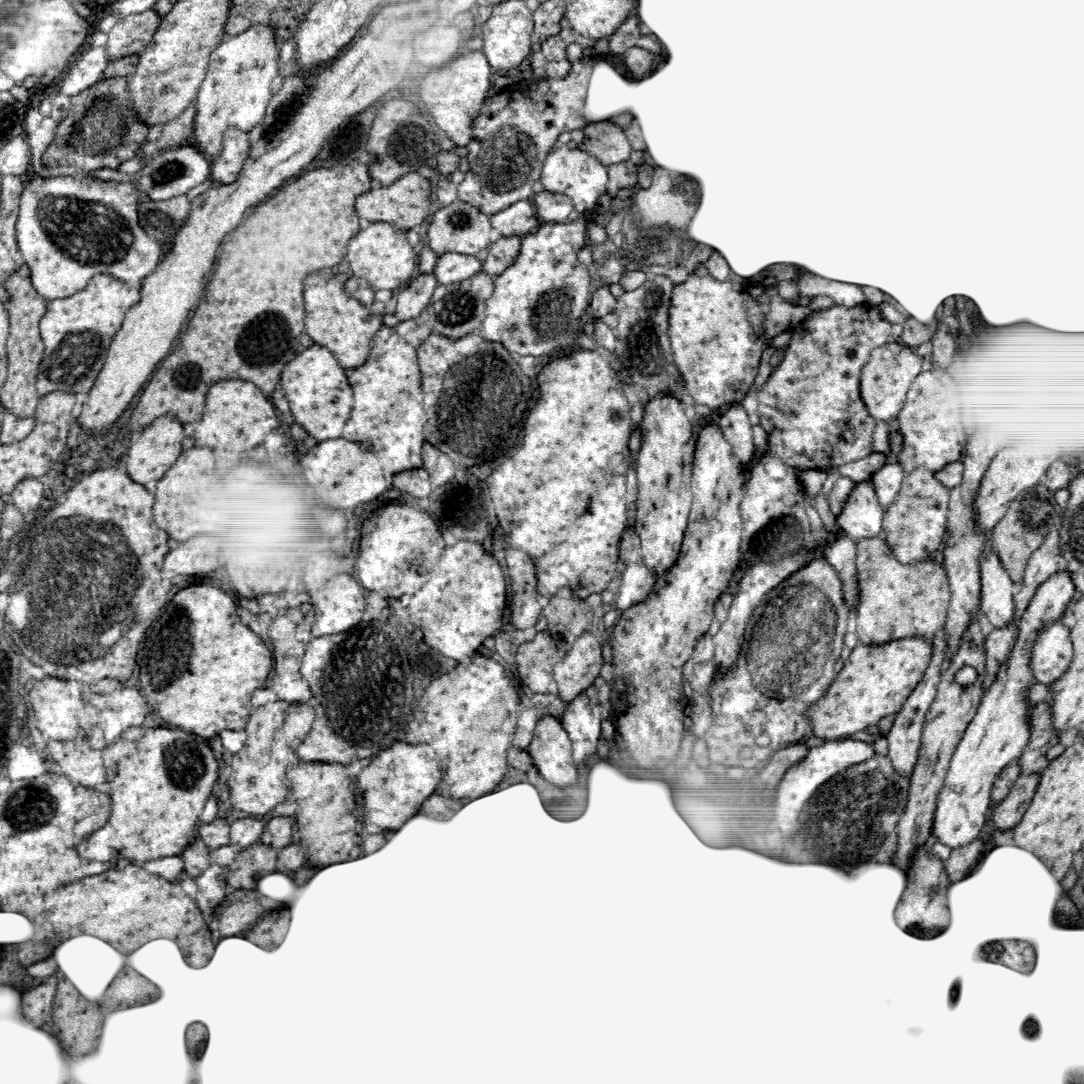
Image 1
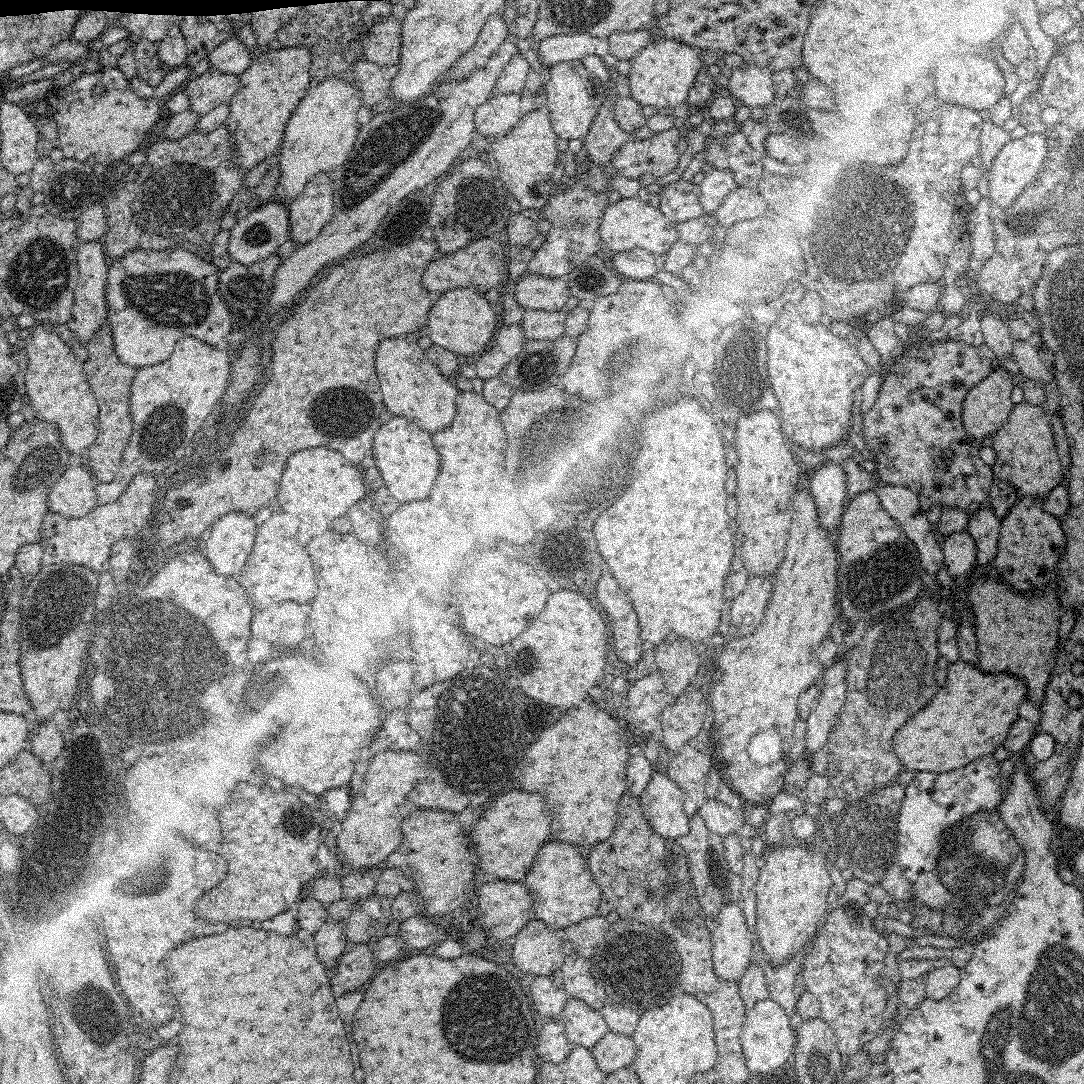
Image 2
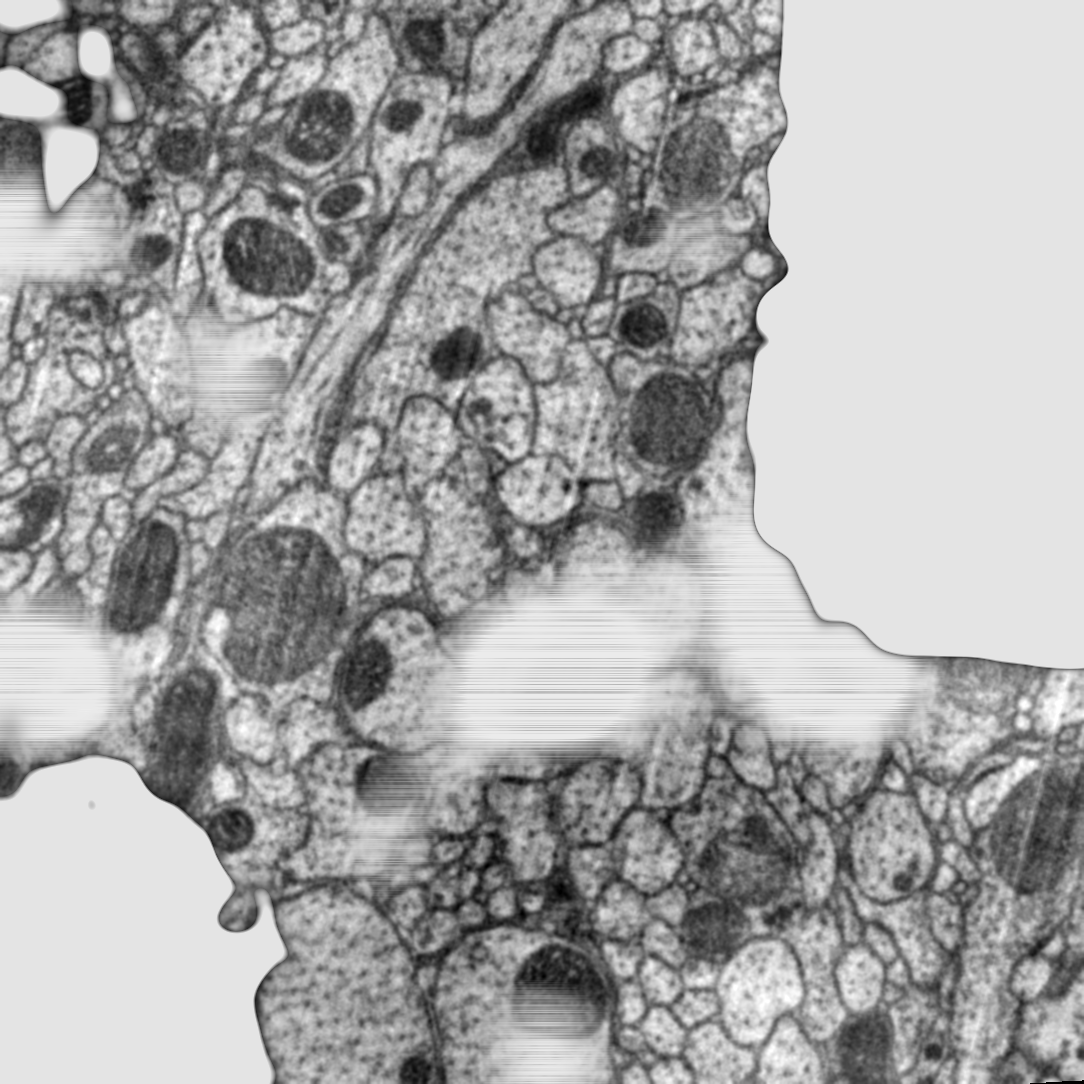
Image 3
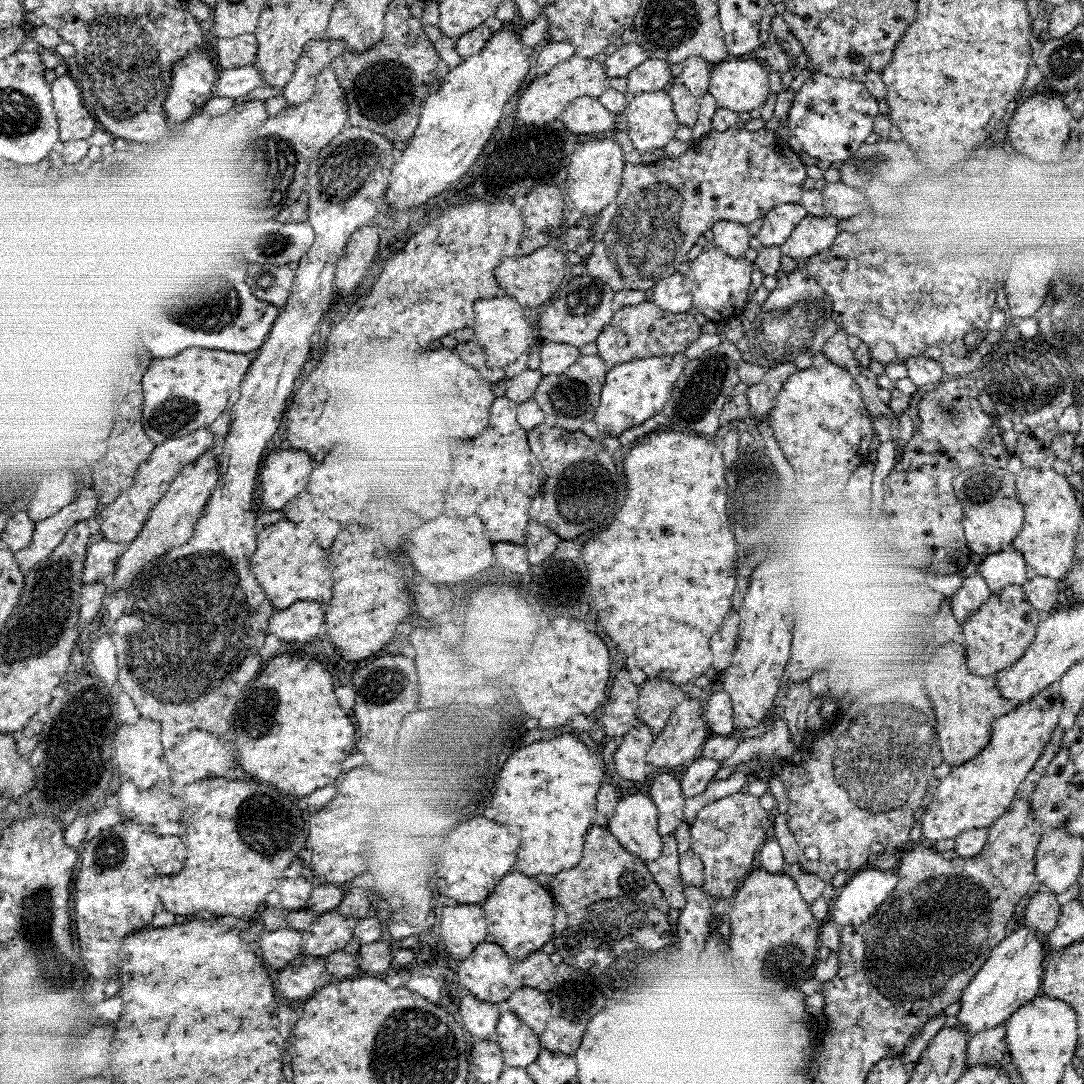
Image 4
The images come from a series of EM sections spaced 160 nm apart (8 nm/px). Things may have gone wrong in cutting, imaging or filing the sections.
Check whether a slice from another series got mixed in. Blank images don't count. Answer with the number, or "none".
none

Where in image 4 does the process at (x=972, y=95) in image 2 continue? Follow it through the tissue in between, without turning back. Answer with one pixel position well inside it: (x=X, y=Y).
(x=1041, y=126)

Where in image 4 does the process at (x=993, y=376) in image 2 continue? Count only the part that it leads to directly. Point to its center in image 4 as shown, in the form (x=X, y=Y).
(x=992, y=513)

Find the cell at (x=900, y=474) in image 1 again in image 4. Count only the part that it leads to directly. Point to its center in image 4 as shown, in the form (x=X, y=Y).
(x=1007, y=567)

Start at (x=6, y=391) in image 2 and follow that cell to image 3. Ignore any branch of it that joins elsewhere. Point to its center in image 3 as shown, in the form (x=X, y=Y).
(x=50, y=392)

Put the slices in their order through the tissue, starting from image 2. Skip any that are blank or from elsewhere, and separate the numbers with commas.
2, 1, 3, 4

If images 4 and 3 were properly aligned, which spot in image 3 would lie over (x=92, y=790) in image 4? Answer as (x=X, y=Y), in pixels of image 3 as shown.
(x=204, y=769)

